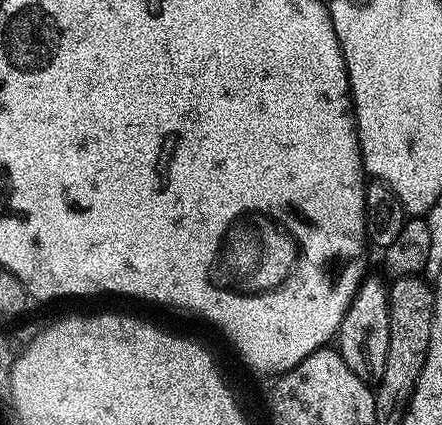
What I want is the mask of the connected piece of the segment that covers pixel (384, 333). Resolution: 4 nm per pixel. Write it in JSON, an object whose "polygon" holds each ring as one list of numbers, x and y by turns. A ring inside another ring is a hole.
{"polygon":[[366,275,359,283,350,307,339,325,337,349,346,366,366,382,377,382,383,377,389,352,389,328,391,327,390,287,379,276]]}

